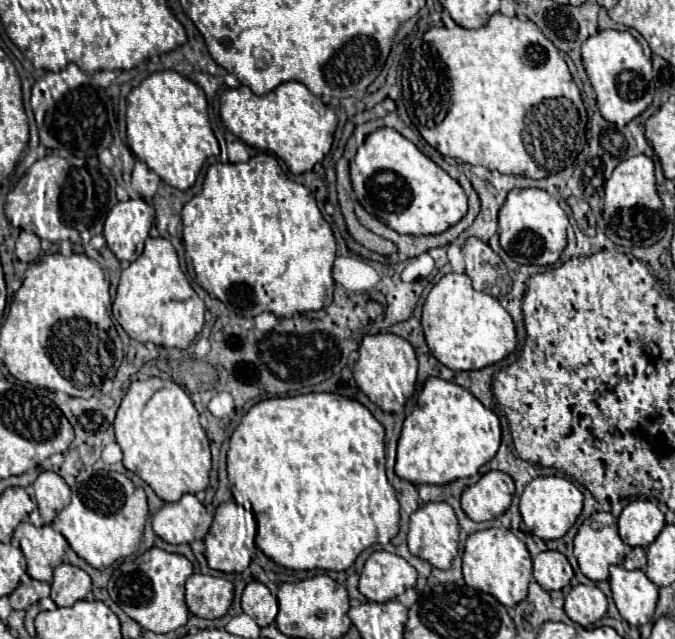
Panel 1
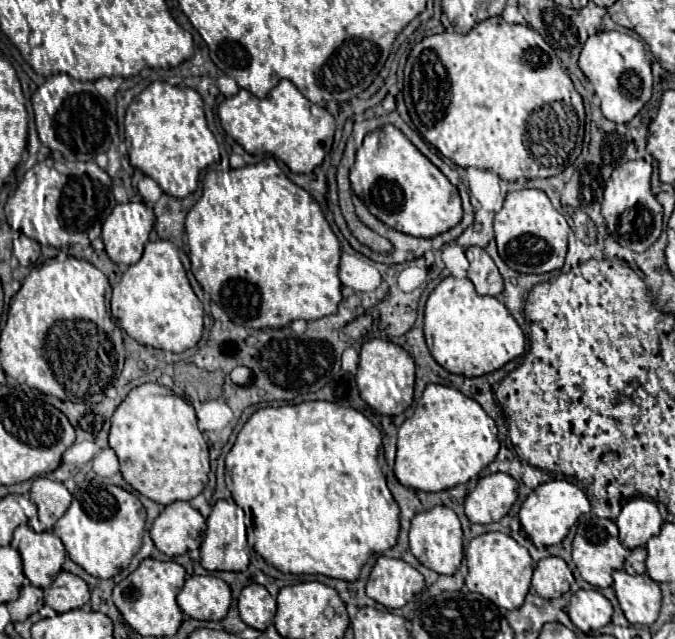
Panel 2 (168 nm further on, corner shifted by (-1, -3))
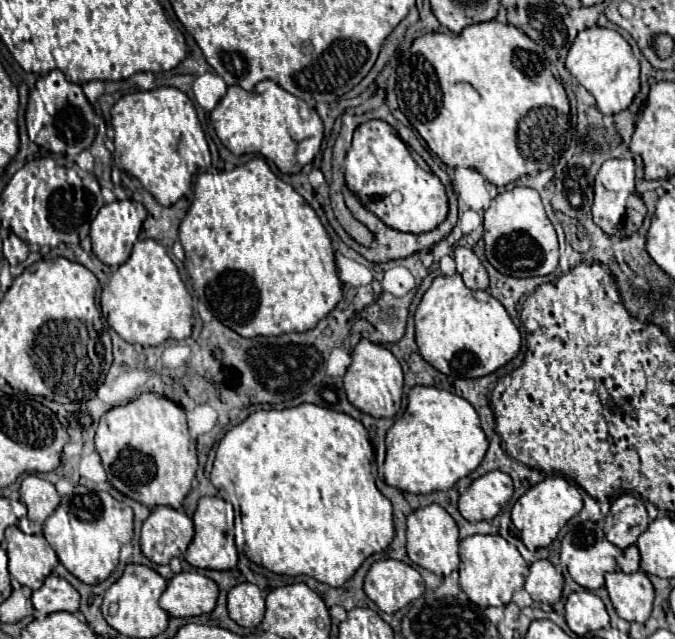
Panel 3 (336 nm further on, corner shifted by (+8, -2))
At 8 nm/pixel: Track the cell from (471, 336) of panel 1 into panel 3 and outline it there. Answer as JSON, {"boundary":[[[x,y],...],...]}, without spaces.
{"boundary":[[[459,273],[435,277],[415,311],[415,339],[421,357],[451,377],[475,379],[509,363],[521,349],[521,333],[505,307],[487,291],[465,287]]]}

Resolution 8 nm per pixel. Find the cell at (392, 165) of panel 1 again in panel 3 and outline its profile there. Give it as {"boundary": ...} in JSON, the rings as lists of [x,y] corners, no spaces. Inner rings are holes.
{"boundary":[[[375,119],[357,127],[353,145],[345,157],[345,183],[369,211],[397,231],[427,233],[447,217],[447,195],[443,183],[429,169],[421,169],[413,159],[411,149],[385,121]],[[395,189],[403,195],[399,205],[389,201],[389,195]]]}

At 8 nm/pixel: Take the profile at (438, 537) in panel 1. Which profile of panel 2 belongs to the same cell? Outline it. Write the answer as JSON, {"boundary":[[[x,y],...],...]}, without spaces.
{"boundary":[[[434,506],[432,510],[416,514],[410,528],[410,550],[426,568],[432,568],[438,574],[454,574],[464,556],[462,528],[458,516],[446,506]]]}

